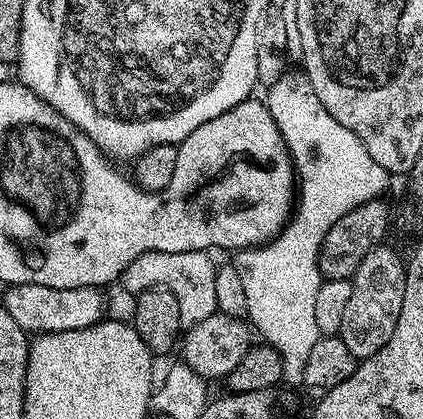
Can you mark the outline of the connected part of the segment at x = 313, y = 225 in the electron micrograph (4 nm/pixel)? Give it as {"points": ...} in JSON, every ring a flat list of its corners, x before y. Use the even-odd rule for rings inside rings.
{"points":[[288,72,277,80,266,91,265,105,273,116,281,136,285,140,287,150,291,153,291,165,295,167,297,179,297,201,294,203,287,225,276,238,261,246,252,246,250,250,237,250,233,254,233,264,241,276,241,285,245,291,246,321,257,331,264,343,272,346,283,361,284,379,302,379,305,360,309,360,309,352,313,352,313,344,321,337,317,328,317,292,324,282,323,273,319,271,319,246,325,240,329,228,345,216,345,212,353,212,361,204,380,197,387,186,389,175,381,168,369,152,365,152,365,144,345,124,337,124,333,116,317,100,317,92,313,92,313,84,309,84,307,75,302,72]]}

